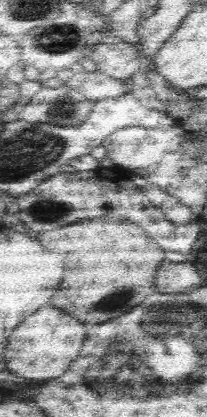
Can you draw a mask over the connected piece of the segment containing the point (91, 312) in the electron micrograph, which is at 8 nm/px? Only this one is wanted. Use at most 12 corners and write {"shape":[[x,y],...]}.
{"shape":[[118,216],[43,232],[51,304],[103,324],[155,292],[165,252]]}

